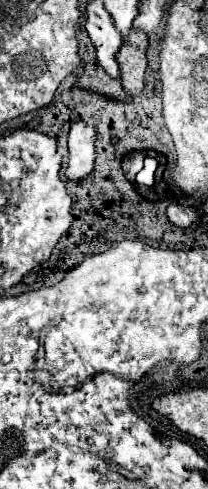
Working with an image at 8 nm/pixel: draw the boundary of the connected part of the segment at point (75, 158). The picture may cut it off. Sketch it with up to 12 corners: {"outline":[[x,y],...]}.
{"outline":[[77,121],[69,131],[73,181],[87,177],[95,161],[95,129]]}

